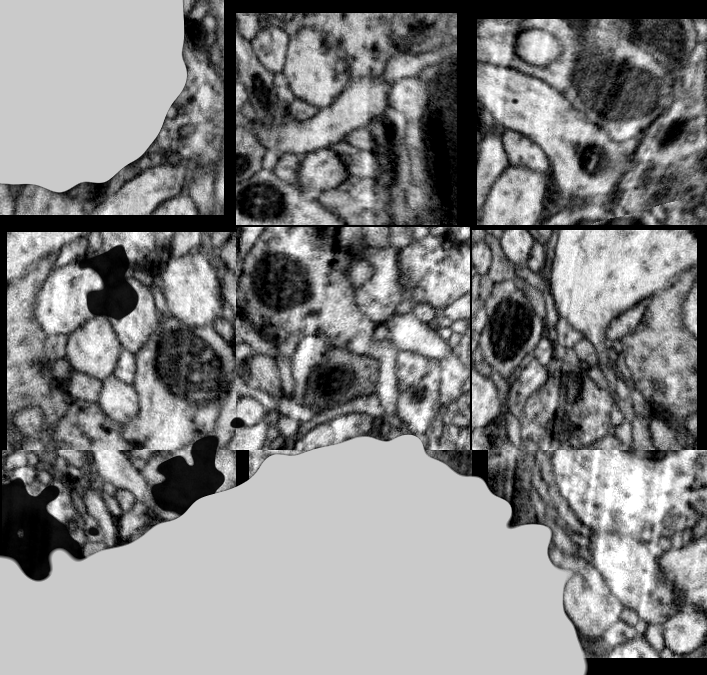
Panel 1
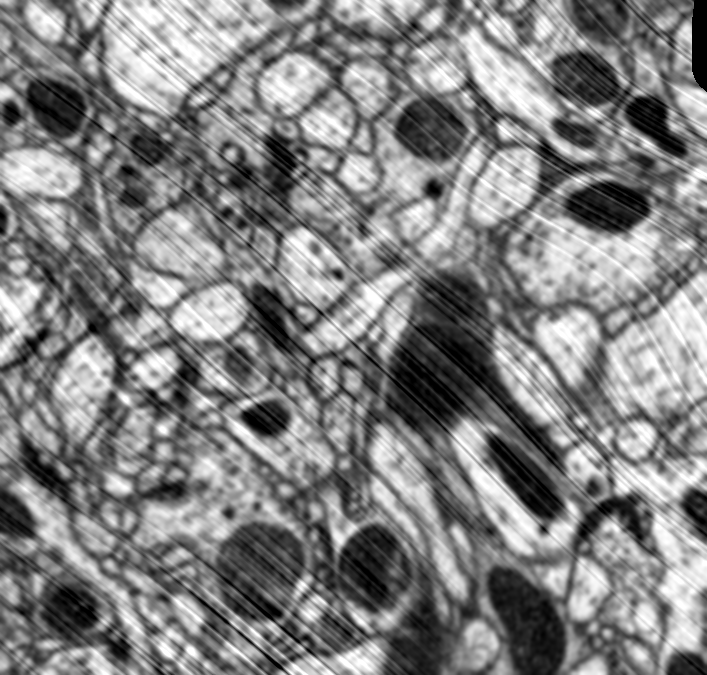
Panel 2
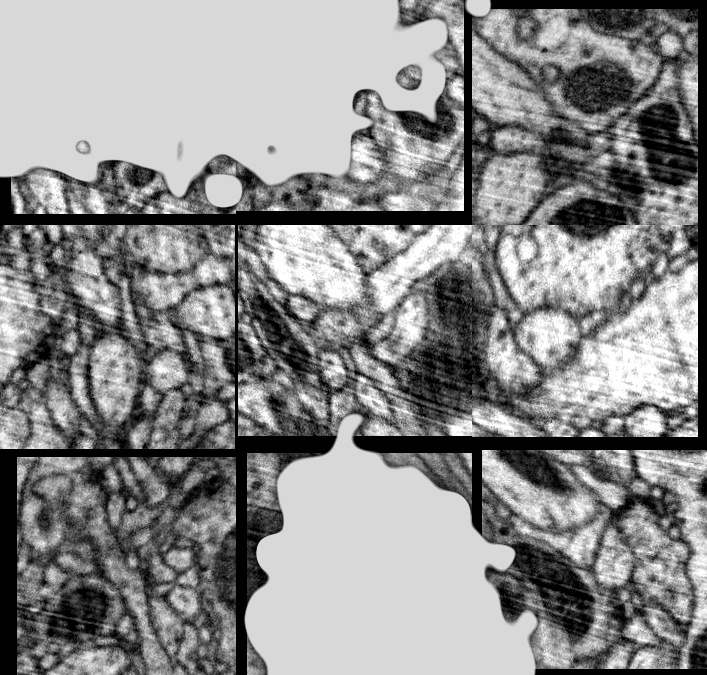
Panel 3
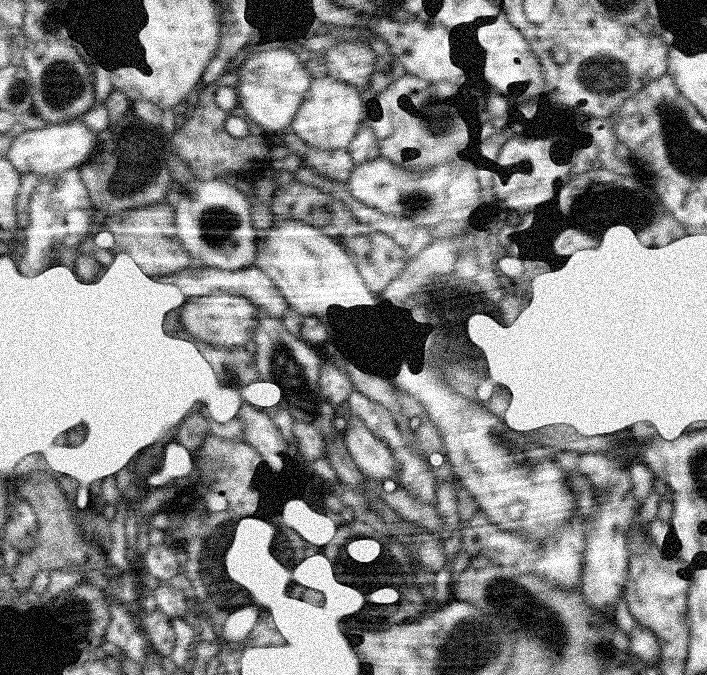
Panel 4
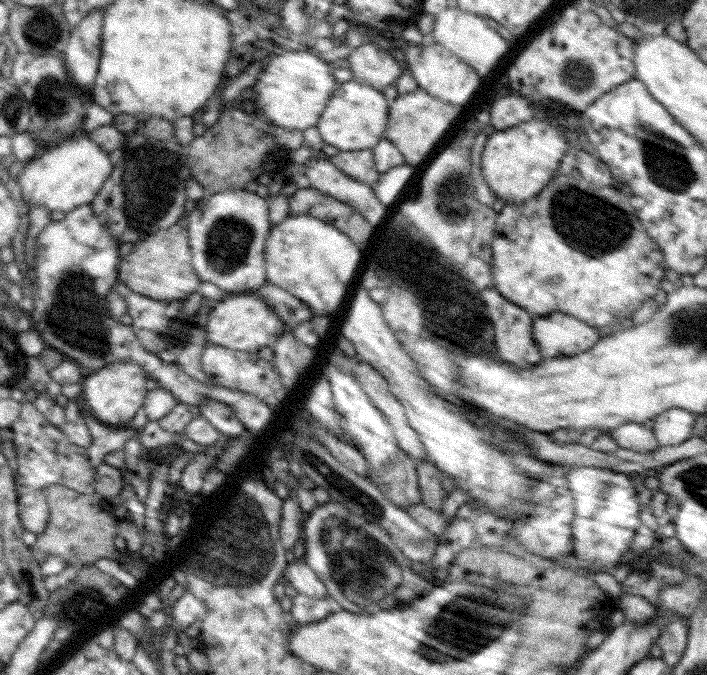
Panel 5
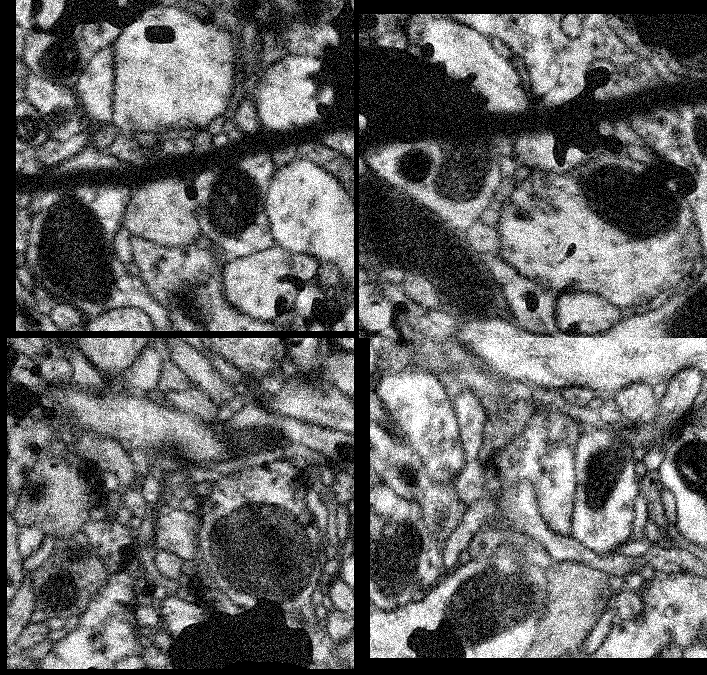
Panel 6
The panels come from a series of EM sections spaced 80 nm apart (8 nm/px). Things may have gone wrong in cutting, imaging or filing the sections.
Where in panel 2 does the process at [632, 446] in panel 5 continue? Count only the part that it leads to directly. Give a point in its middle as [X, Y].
[698, 527]

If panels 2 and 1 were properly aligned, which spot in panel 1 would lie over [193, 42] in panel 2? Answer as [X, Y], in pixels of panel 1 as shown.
[617, 262]

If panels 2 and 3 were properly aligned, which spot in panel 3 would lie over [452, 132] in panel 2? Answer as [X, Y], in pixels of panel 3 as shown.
[448, 121]

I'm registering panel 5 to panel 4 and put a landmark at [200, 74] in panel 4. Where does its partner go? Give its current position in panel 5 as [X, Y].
[222, 83]

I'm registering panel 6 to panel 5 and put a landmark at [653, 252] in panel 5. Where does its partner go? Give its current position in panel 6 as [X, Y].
[702, 231]

